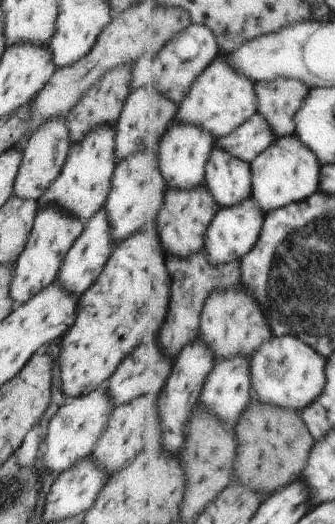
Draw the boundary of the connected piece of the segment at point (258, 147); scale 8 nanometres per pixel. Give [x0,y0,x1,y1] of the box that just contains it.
[215,112,278,164]

